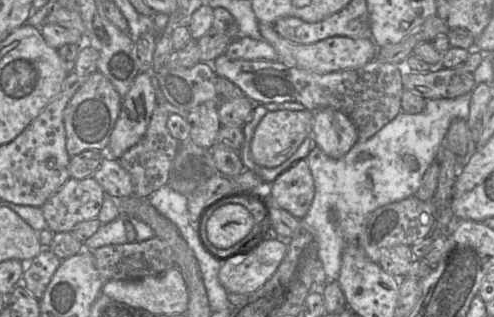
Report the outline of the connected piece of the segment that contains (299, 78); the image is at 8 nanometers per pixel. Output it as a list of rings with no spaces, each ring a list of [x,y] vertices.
[[[222,54],[212,67],[216,75],[236,84],[254,103],[297,102],[311,112],[326,108],[343,112],[356,126],[360,142],[374,136],[402,111],[404,68],[381,60],[372,60],[357,69],[318,74],[288,67],[281,61],[230,59]]]

